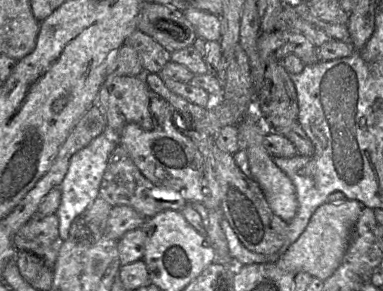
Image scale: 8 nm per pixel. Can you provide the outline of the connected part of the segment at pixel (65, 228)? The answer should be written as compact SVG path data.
M102 133L70 159L68 170L60 185L61 201L56 215L59 220L59 235L65 241L72 223L80 217L99 195L99 188L108 158L118 144L111 135Z

